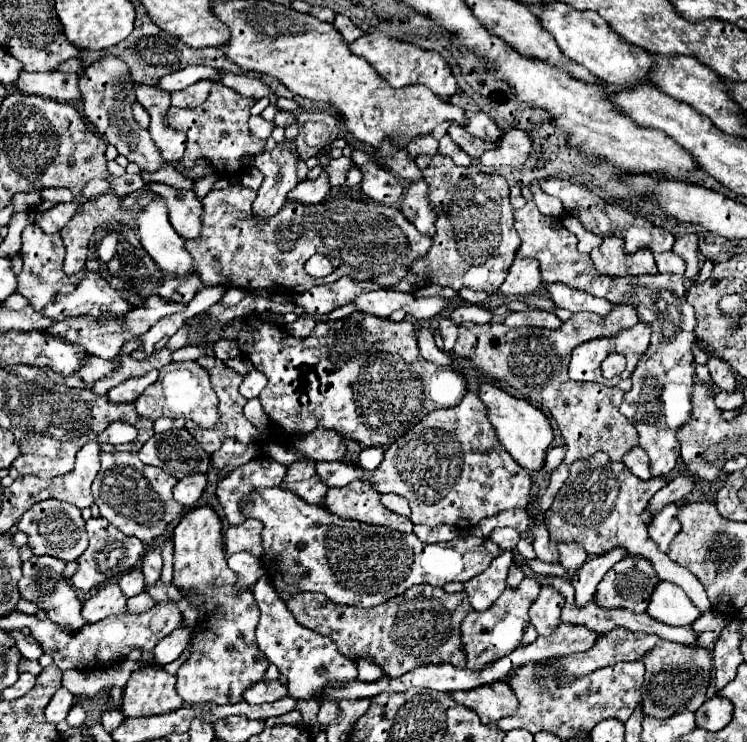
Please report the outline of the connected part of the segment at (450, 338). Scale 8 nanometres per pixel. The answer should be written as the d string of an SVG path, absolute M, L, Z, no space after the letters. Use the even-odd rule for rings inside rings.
M442 317L440 323L438 323L438 333L442 335L444 351L452 351L454 341L456 341L456 335L458 335L458 327L456 327L456 323L452 323L452 319L448 319L448 317Z

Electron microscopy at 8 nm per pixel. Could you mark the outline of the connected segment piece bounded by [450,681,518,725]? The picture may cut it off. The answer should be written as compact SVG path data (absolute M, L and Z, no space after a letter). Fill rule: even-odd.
M496 681L492 685L482 685L472 691L452 691L452 699L468 705L478 713L482 723L496 723L502 717L514 715L518 709L518 699L506 681Z

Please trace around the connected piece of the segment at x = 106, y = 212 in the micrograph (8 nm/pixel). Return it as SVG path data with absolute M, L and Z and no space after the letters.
M147 191L138 199L138 203L132 211L124 211L126 217L122 217L122 211L120 211L120 205L118 205L118 203L120 203L120 197L114 195L114 193L104 193L104 195L98 195L98 197L94 197L94 199L84 201L84 203L80 205L80 209L76 211L76 215L74 215L74 217L64 225L64 229L60 231L60 235L62 235L62 239L64 239L64 245L66 245L64 273L66 273L66 275L74 275L76 271L82 271L82 269L85 268L88 243L90 243L90 237L94 235L94 229L96 229L98 225L104 225L104 223L124 223L124 225L128 225L128 227L132 227L132 229L138 229L138 225L136 225L138 209L144 208L145 206L148 207L156 197L158 197L156 193Z

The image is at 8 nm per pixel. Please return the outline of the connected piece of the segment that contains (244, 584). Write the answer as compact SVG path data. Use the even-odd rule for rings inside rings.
M238 551L228 555L228 567L238 575L238 585L240 589L252 589L256 579L264 575L264 565L258 557L254 557L248 551Z

